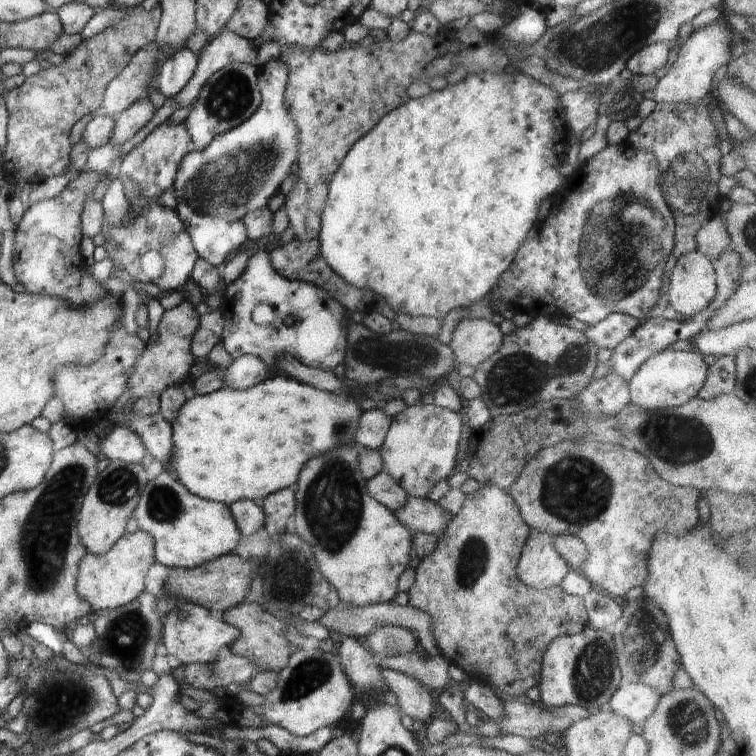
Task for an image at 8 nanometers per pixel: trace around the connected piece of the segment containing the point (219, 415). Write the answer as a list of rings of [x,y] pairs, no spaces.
[[[273,372],[270,377],[254,386],[245,389],[235,389],[234,387],[220,387],[211,393],[197,394],[192,399],[187,400],[176,413],[172,425],[173,447],[169,456],[168,472],[176,477],[191,493],[202,497],[204,500],[220,501],[225,505],[232,504],[234,501],[242,499],[260,502],[266,496],[273,492],[282,490],[283,488],[296,484],[300,468],[304,466],[306,460],[310,460],[312,456],[320,456],[326,454],[330,449],[337,449],[338,445],[354,445],[355,434],[363,413],[358,409],[359,401],[350,394],[349,391],[340,390],[338,392],[323,391],[316,387],[307,385],[306,383],[292,379],[280,372]]]

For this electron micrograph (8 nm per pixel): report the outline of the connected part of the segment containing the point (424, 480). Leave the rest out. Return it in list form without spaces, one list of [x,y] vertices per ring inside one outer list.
[[[434,403],[407,406],[392,417],[382,446],[379,448],[384,470],[407,492],[408,496],[425,498],[432,488],[447,479],[456,466],[458,444],[462,434],[464,412],[440,408]]]

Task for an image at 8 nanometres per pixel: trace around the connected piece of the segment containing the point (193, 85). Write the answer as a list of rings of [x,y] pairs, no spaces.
[[[224,30],[210,38],[200,51],[199,63],[194,76],[174,97],[179,104],[179,108],[195,102],[204,83],[214,72],[224,68],[232,61],[254,65],[256,64],[256,56],[258,56],[258,48],[254,46],[253,42],[232,31]]]

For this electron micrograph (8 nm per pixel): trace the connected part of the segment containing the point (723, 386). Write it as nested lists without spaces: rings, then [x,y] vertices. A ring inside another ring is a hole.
[[[721,356],[707,368],[704,386],[698,391],[698,396],[705,401],[717,396],[735,392],[735,357]]]

